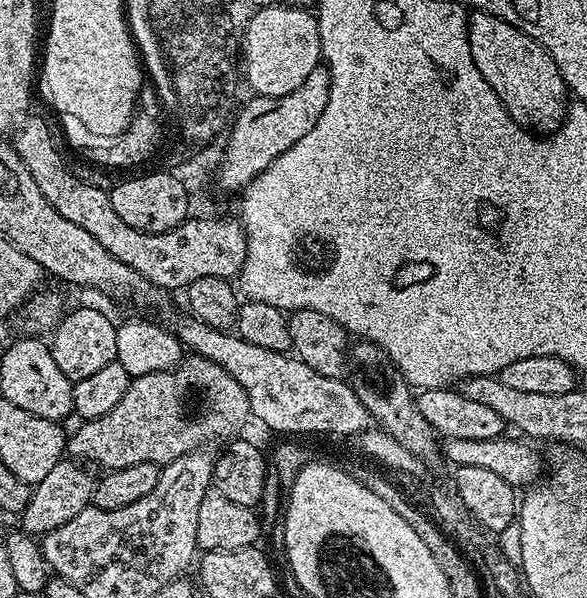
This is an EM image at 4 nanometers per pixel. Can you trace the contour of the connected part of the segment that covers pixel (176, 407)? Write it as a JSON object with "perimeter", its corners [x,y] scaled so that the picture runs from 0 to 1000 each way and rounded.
{"perimeter":[[[327,592],[286,622],[230,630],[187,692],[141,704],[138,716],[114,731],[112,756],[118,764],[131,763],[131,771],[165,776],[170,786],[235,779],[235,773],[278,779],[310,759],[361,746],[354,742],[366,736],[388,739],[407,731],[402,727],[426,702],[428,687],[419,652],[399,630],[378,612]]]}

